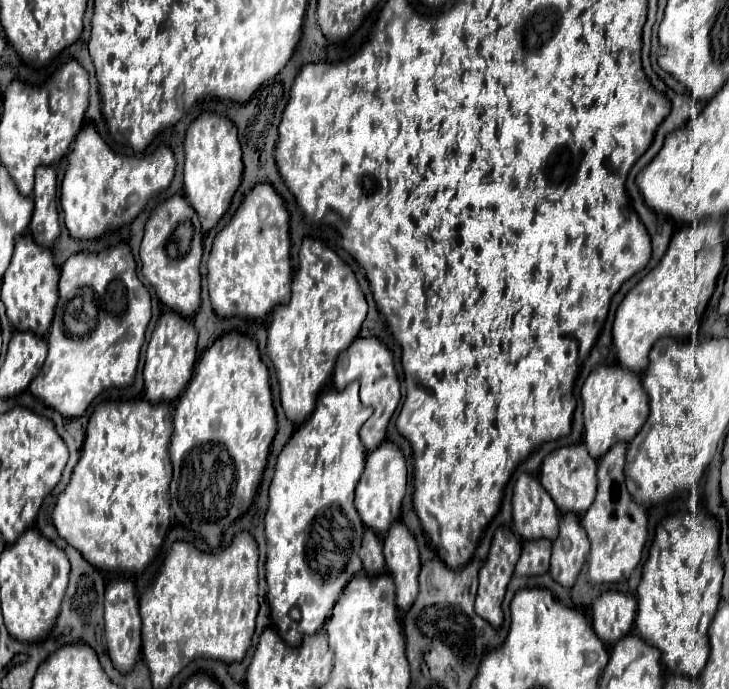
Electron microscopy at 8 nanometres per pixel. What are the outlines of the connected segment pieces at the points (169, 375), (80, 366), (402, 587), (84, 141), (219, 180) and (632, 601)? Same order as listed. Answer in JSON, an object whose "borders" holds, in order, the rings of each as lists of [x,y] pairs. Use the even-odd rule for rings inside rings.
{"borders":[[[[175,313],[161,315],[147,345],[147,357],[145,357],[145,369],[143,369],[145,397],[151,403],[161,403],[161,401],[169,403],[183,393],[195,369],[195,361],[197,361],[195,345],[197,345],[197,331],[189,319],[179,317]]],[[[119,243],[103,253],[75,253],[63,269],[59,281],[59,303],[55,319],[47,335],[49,353],[41,373],[29,385],[29,391],[45,405],[63,417],[83,417],[91,401],[109,387],[129,387],[135,381],[139,351],[145,341],[145,331],[151,321],[151,297],[147,287],[137,277],[137,263],[127,243]]],[[[397,521],[391,525],[391,533],[387,533],[385,541],[385,563],[389,575],[395,579],[395,595],[397,595],[397,607],[401,613],[407,613],[417,599],[419,593],[419,581],[417,575],[421,571],[419,561],[419,549],[409,533],[409,529]]],[[[93,127],[79,131],[67,157],[69,165],[61,185],[61,209],[69,235],[75,239],[99,239],[105,233],[129,225],[153,195],[169,187],[175,175],[175,155],[170,148],[160,146],[145,157],[115,153]]],[[[203,113],[185,135],[185,199],[195,209],[203,233],[211,231],[225,211],[231,205],[231,199],[241,185],[243,161],[241,161],[241,143],[235,133],[231,119],[217,113]]],[[[617,591],[601,593],[593,603],[593,631],[603,643],[615,645],[621,637],[631,633],[635,611],[637,599],[633,595]]]]}

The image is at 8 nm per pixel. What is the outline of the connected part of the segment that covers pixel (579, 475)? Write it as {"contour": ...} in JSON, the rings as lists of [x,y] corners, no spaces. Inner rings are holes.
{"contour":[[[577,443],[549,453],[543,461],[539,481],[547,489],[555,505],[561,509],[561,513],[585,513],[591,507],[591,501],[595,499],[595,489],[597,489],[595,469],[597,461],[587,453],[583,443]]]}

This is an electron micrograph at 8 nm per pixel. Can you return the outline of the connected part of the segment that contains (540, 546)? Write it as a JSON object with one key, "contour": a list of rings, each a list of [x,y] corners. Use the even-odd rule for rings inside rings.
{"contour":[[[525,541],[521,559],[515,567],[515,575],[519,577],[545,575],[549,571],[549,555],[551,541]]]}

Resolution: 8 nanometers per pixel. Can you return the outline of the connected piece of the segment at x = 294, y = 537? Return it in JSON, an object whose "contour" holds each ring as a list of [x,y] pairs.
{"contour":[[[359,383],[347,385],[343,391],[329,389],[321,393],[317,407],[307,423],[303,423],[285,445],[277,459],[275,475],[269,487],[269,509],[265,513],[267,535],[267,599],[271,607],[271,619],[277,633],[287,645],[299,645],[303,637],[315,635],[331,617],[331,609],[347,583],[363,573],[359,549],[365,533],[363,521],[353,505],[355,485],[363,473],[365,447],[359,441],[359,425],[367,421],[371,407],[361,403]]]}

